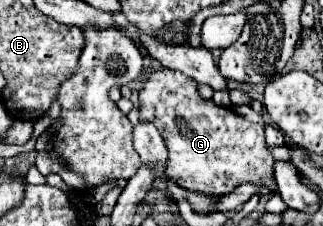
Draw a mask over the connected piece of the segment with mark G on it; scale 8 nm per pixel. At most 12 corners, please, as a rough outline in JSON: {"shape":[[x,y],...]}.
{"shape":[[154,71],[140,91],[168,147],[164,175],[216,197],[266,183],[264,123]]}

